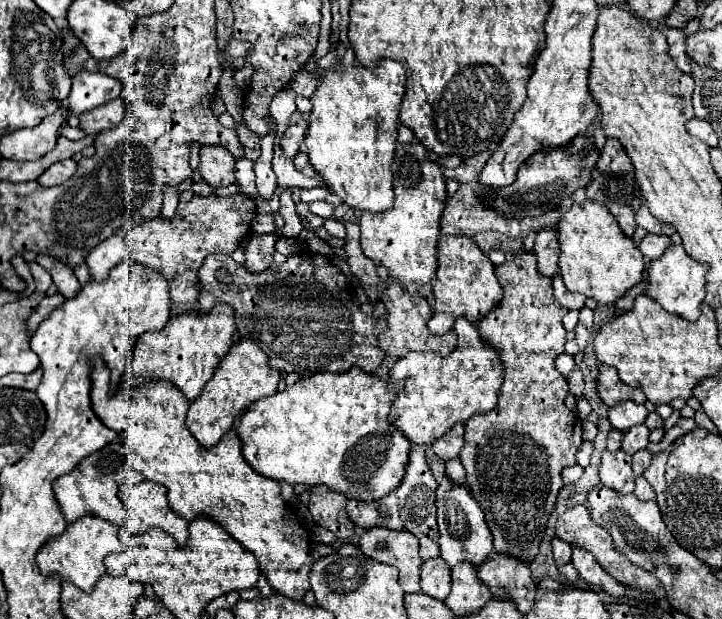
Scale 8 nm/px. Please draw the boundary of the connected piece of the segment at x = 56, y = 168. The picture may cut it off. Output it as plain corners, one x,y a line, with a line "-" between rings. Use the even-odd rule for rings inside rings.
64,159
58,161
54,165
50,165
42,175
40,175
40,183
44,183
44,187
52,187
58,183
64,183
66,179
70,179
76,173
76,161
74,159

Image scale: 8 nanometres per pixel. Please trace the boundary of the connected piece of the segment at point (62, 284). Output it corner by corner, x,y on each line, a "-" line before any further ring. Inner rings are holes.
40,253
40,255
36,257
36,261
38,261
44,269
50,271
52,281
54,281
56,287
58,287
58,293
62,293
62,295
66,295
66,297
74,297
74,295
76,295
76,291
80,289
80,283
78,283
78,279
76,279
76,275
74,275
74,269
72,269
70,265
54,259
54,257
48,255
48,253

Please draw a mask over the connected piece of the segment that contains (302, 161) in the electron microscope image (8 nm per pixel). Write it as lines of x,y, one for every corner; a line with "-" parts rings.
300,151
300,153
294,157
294,165
296,165
296,169
298,169
300,173
304,173
304,175
308,175
308,177
314,177
314,175
316,175
316,171
314,171
314,167
310,165
310,159
308,159
308,155
306,155
304,151

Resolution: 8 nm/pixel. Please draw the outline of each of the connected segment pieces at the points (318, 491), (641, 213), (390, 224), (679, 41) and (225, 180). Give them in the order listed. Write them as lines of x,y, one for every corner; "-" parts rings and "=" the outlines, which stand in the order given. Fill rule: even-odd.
314,485
310,489
308,509
314,521
330,529
338,539
348,539
354,535
352,521
346,513
346,495
330,491
326,485
=
644,205
636,211
636,223
638,223
638,227
644,227
648,233
660,233
660,235
674,235
676,233
676,229
672,225
666,225
662,221
658,221
648,211
648,207
644,207
=
420,141
396,145
392,173
394,173
394,193
396,193
394,207
382,213
372,213
372,211
362,213
360,217
362,251
372,261
378,261
384,267
388,267
394,279
398,279
402,285
430,283
430,279
434,277
436,259
438,259
436,247
438,247
438,237
440,237
440,215
444,211
444,201
446,201
446,177
442,175
440,165
428,159
428,149
=
664,23
658,25
658,29
666,35
668,43
670,43
670,55
674,55
674,61
676,65
680,67
680,71
686,71
690,73
690,65
688,65
688,59
686,59
686,35
680,31
680,29
674,29
674,27
668,27
=
202,145
200,147
200,175
212,187
226,187
234,183
234,163
236,159
222,145

